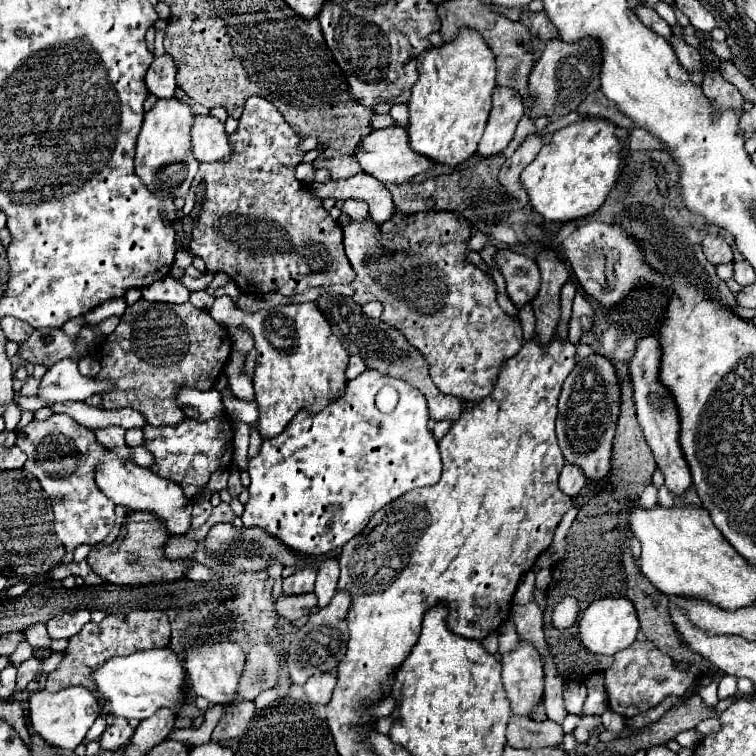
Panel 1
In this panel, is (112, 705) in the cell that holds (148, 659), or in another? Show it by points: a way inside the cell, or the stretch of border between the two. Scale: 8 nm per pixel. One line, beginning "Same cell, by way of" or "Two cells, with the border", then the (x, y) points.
Same cell, by way of (115, 694)

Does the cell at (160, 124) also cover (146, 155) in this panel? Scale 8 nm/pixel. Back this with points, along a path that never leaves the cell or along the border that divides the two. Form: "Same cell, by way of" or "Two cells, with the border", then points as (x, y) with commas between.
Same cell, by way of (151, 157)

